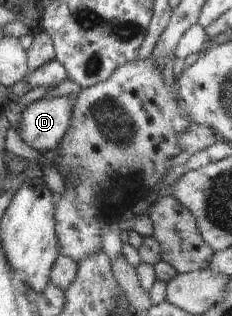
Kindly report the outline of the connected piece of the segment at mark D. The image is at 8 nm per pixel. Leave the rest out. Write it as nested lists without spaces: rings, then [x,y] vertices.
[[[66,95],[24,105],[19,131],[22,142],[38,152],[56,149],[70,126],[74,105]]]

